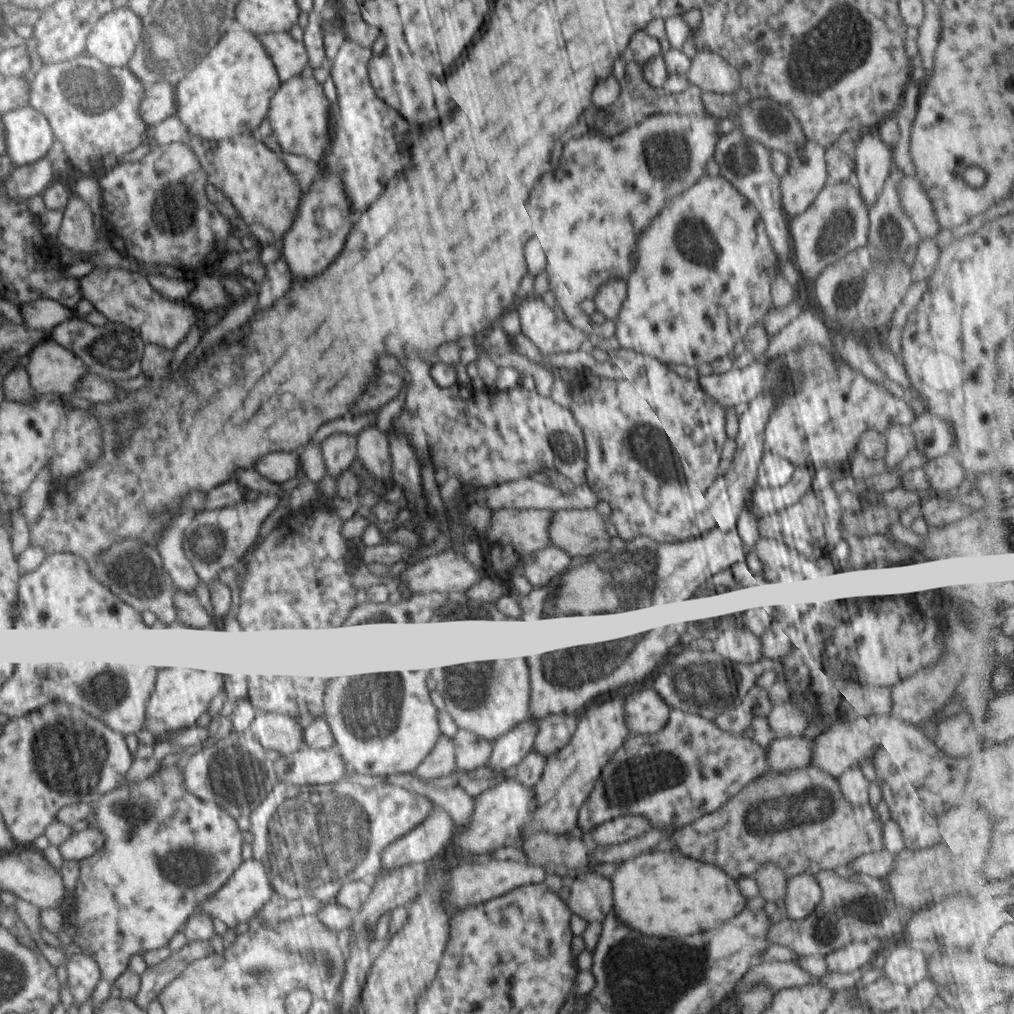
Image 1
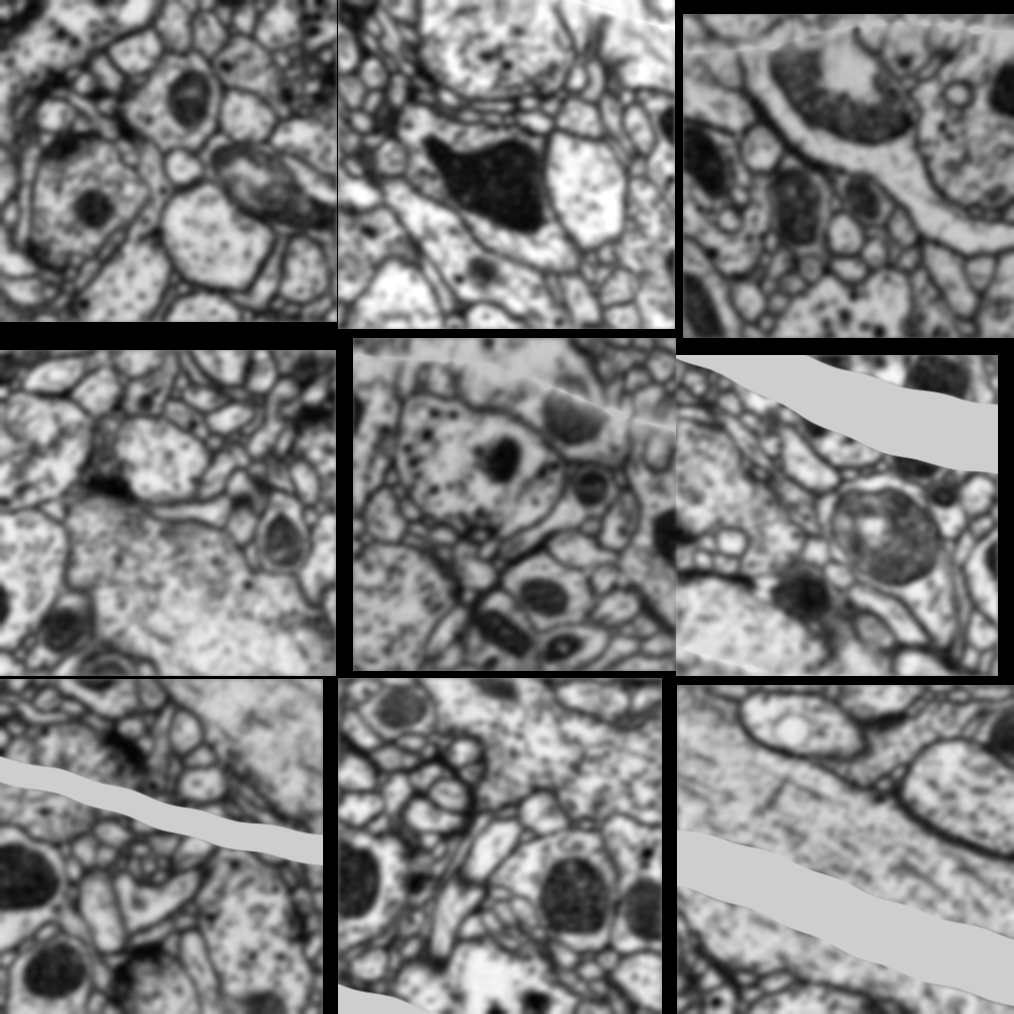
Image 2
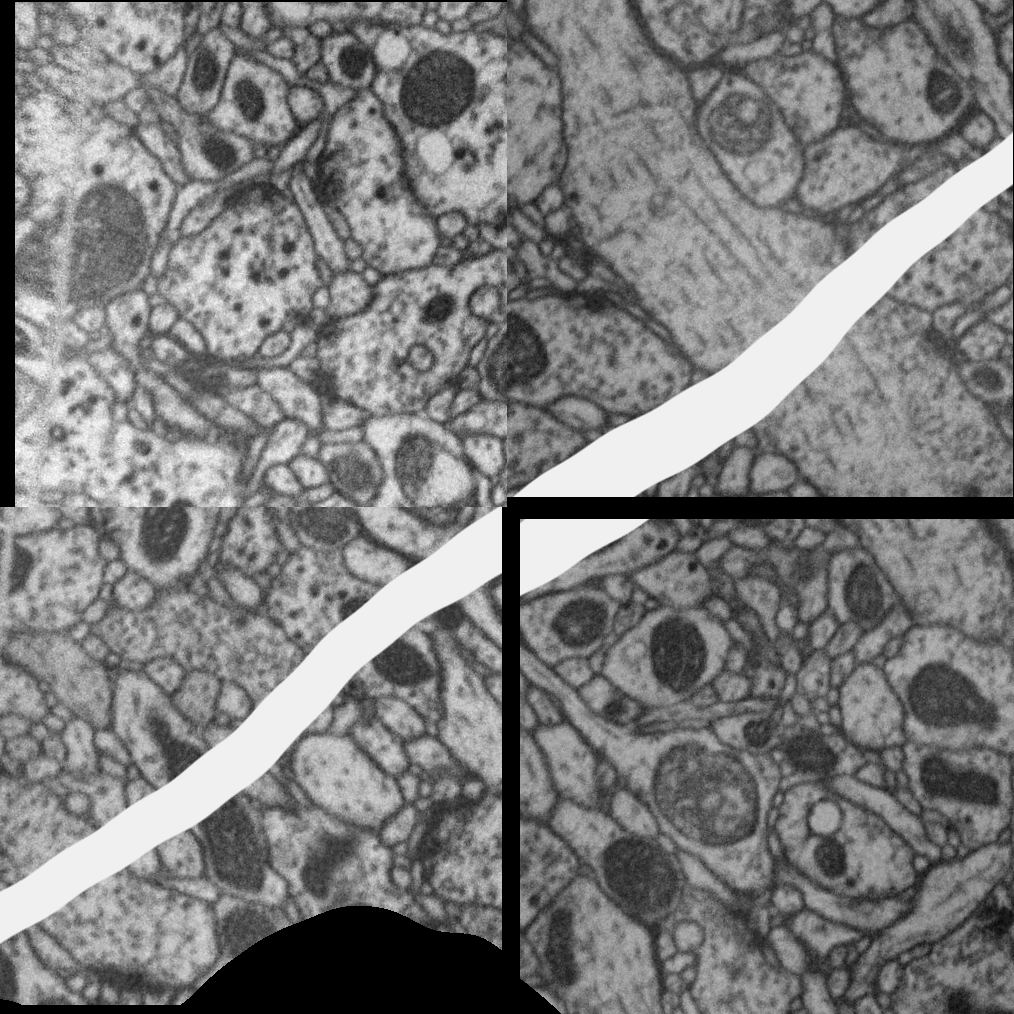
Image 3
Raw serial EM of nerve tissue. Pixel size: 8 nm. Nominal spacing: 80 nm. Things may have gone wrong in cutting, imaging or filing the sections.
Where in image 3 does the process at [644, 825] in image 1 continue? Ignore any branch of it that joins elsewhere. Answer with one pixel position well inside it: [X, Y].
[396, 716]

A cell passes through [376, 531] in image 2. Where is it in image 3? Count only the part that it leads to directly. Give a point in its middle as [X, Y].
[348, 294]

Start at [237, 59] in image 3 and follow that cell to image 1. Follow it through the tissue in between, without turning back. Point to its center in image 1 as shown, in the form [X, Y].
[839, 220]

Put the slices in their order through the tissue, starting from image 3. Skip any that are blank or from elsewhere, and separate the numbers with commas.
3, 2, 1

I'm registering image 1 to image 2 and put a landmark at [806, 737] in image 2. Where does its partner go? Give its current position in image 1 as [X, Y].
[344, 204]

